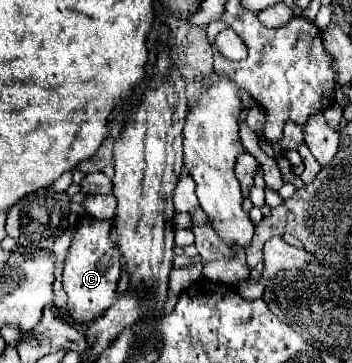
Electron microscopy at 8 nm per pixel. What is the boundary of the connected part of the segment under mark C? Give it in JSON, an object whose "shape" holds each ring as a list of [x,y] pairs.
{"shape":[[[85,217],[79,221],[73,237],[73,245],[63,267],[63,291],[67,293],[65,309],[53,305],[59,319],[79,327],[101,317],[117,299],[117,281],[121,277],[121,255],[111,243],[111,221]]]}

